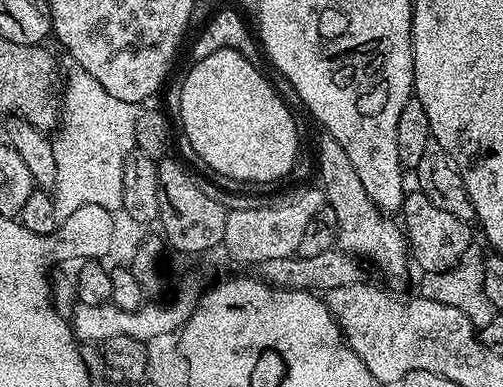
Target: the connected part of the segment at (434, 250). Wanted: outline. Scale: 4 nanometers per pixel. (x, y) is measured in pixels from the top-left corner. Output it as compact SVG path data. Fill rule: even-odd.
M419 188L406 193L403 204L399 211L399 222L405 232L405 241L409 244L409 253L412 261L415 263L416 269L421 272L447 272L453 266L456 266L463 252L467 251L470 243L474 241L475 236L472 232L470 223L459 220L459 216L451 216L451 212L443 212L443 208L431 204L431 200L427 200L427 196Z

